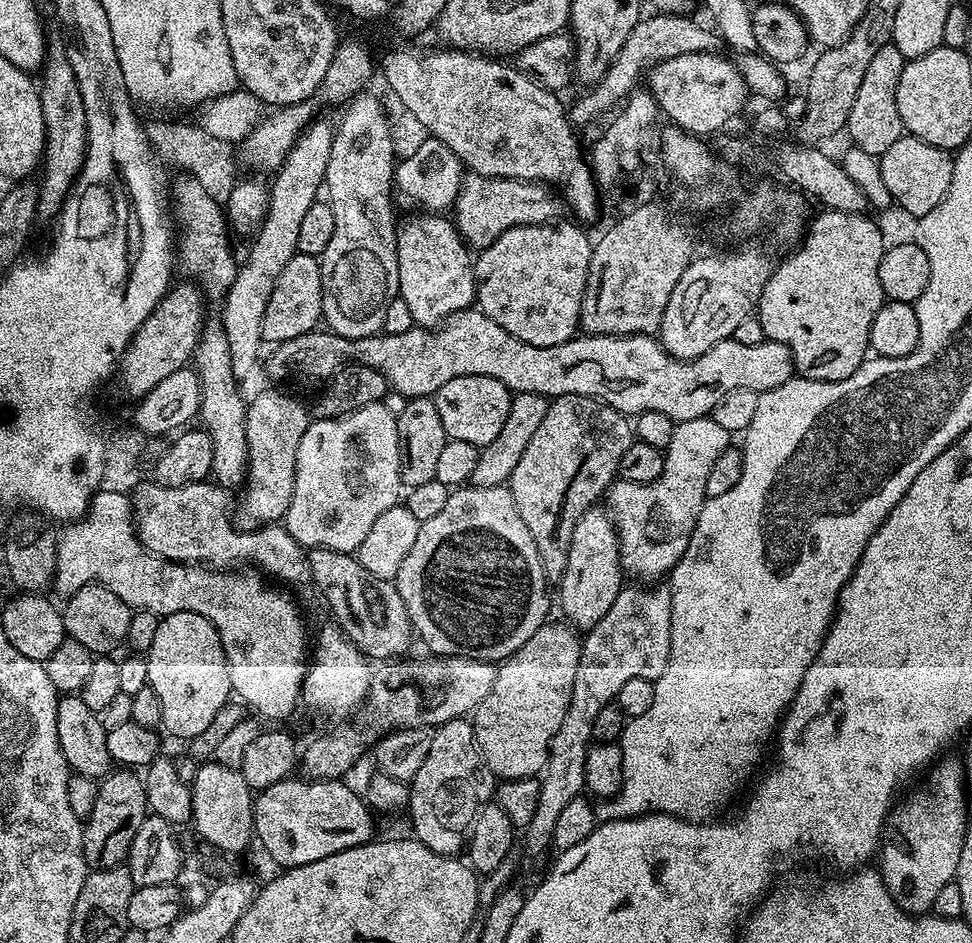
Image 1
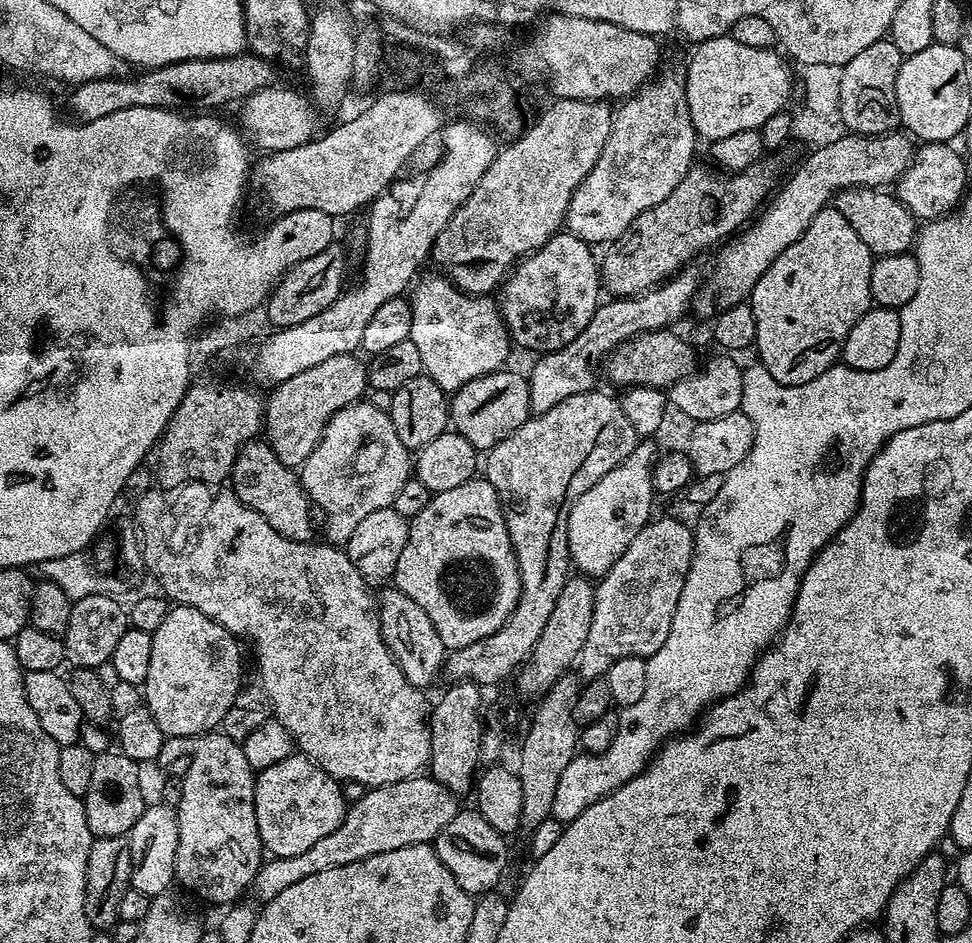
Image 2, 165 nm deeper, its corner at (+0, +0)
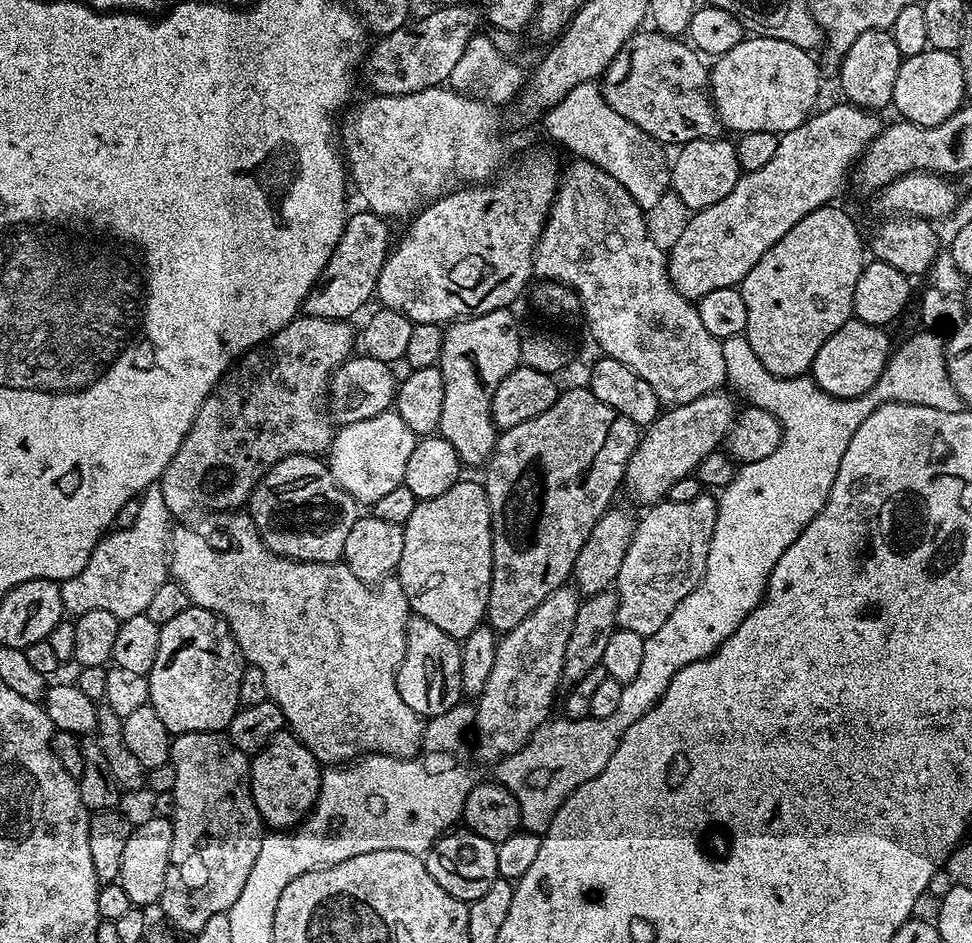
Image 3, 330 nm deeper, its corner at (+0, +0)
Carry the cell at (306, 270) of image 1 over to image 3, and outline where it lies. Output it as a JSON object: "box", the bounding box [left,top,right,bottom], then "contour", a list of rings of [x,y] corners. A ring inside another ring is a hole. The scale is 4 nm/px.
{"box":[302,210,390,320],"contour":[[[361,210],[347,217],[342,230],[342,238],[338,238],[338,246],[332,247],[330,258],[324,261],[322,274],[316,284],[306,294],[302,307],[303,315],[322,318],[323,320],[353,319],[352,315],[369,299],[376,295],[378,274],[382,274],[382,266],[390,251],[388,244],[389,221],[383,216],[376,216],[370,211]]]}

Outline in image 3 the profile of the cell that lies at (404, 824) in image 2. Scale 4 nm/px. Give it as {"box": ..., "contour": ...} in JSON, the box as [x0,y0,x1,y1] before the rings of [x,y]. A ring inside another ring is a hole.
{"box":[474,586,581,762],"contour":[[[565,586],[554,590],[525,620],[518,622],[514,630],[499,637],[490,678],[486,678],[486,686],[480,691],[474,704],[476,752],[482,759],[499,762],[505,756],[522,750],[522,746],[526,746],[526,742],[532,739],[536,729],[549,719],[551,712],[548,711],[556,700],[556,687],[561,687],[564,679],[562,662],[566,662],[566,642],[570,638],[570,630],[574,630],[574,614],[578,614],[580,601],[581,597],[575,587]]]}

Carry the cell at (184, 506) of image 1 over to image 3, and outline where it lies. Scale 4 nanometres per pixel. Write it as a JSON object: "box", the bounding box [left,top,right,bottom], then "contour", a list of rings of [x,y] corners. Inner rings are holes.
{"box":[170,510,426,766],"contour":[[[233,510],[230,512],[214,512],[211,514],[201,515],[201,520],[197,524],[184,524],[188,522],[180,522],[171,529],[170,533],[170,576],[175,580],[177,584],[183,586],[188,595],[189,601],[195,607],[205,608],[208,612],[212,612],[215,616],[220,617],[228,623],[228,629],[231,630],[232,636],[236,639],[236,645],[240,648],[240,655],[251,667],[262,670],[262,674],[266,676],[266,690],[268,691],[268,699],[276,703],[282,710],[284,715],[284,723],[287,727],[297,736],[303,744],[308,747],[310,754],[314,754],[314,758],[320,761],[324,766],[340,766],[345,762],[351,762],[362,756],[370,756],[372,754],[386,754],[387,756],[397,756],[403,760],[408,759],[409,756],[415,756],[421,751],[422,745],[420,743],[426,740],[426,724],[425,721],[414,710],[410,710],[410,706],[406,706],[406,702],[402,702],[402,694],[398,694],[398,686],[396,685],[396,671],[400,668],[400,663],[404,661],[404,651],[406,650],[406,626],[408,624],[408,618],[410,615],[410,609],[408,606],[408,599],[406,594],[402,590],[399,579],[389,578],[381,580],[378,587],[362,582],[358,578],[354,578],[354,574],[348,568],[347,564],[343,562],[337,562],[335,564],[327,564],[326,562],[306,562],[305,560],[291,560],[285,556],[279,556],[274,554],[266,545],[262,542],[260,537],[260,531],[254,526],[252,517],[245,514],[240,510]]]}

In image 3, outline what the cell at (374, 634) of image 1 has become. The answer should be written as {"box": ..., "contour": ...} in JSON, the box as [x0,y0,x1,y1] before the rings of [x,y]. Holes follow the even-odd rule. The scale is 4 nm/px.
{"box":[396,614,464,718],"contour":[[[415,614],[409,615],[406,626],[406,650],[404,651],[404,661],[400,663],[400,668],[396,671],[396,685],[398,694],[402,694],[402,702],[410,706],[422,718],[431,718],[446,714],[456,704],[461,703],[464,696],[464,687],[462,686],[462,654],[460,653],[460,644],[446,630],[438,630],[434,622]]]}

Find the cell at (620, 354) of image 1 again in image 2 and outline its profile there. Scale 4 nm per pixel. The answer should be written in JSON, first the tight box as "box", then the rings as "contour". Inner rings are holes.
{"box":[602,330,698,389],"contour":[[[661,330],[658,332],[642,332],[631,340],[623,340],[618,347],[606,357],[602,364],[602,372],[608,375],[608,380],[612,384],[620,384],[621,389],[631,388],[637,384],[650,386],[651,388],[669,389],[679,380],[686,379],[693,372],[697,371],[698,360],[696,364],[696,352],[680,336],[675,336],[675,331]]]}

